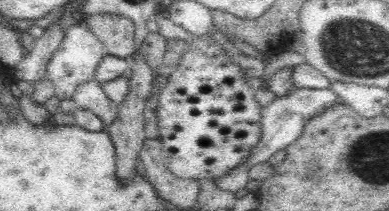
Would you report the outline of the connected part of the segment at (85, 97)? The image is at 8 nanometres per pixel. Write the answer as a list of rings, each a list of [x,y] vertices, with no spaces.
[[[95,79],[79,85],[77,91],[75,91],[75,95],[71,99],[79,105],[79,109],[85,109],[85,111],[95,113],[103,121],[105,131],[117,119],[117,113],[119,113],[119,107],[121,107],[119,103],[115,103],[115,101],[111,101],[107,97],[105,89]]]

